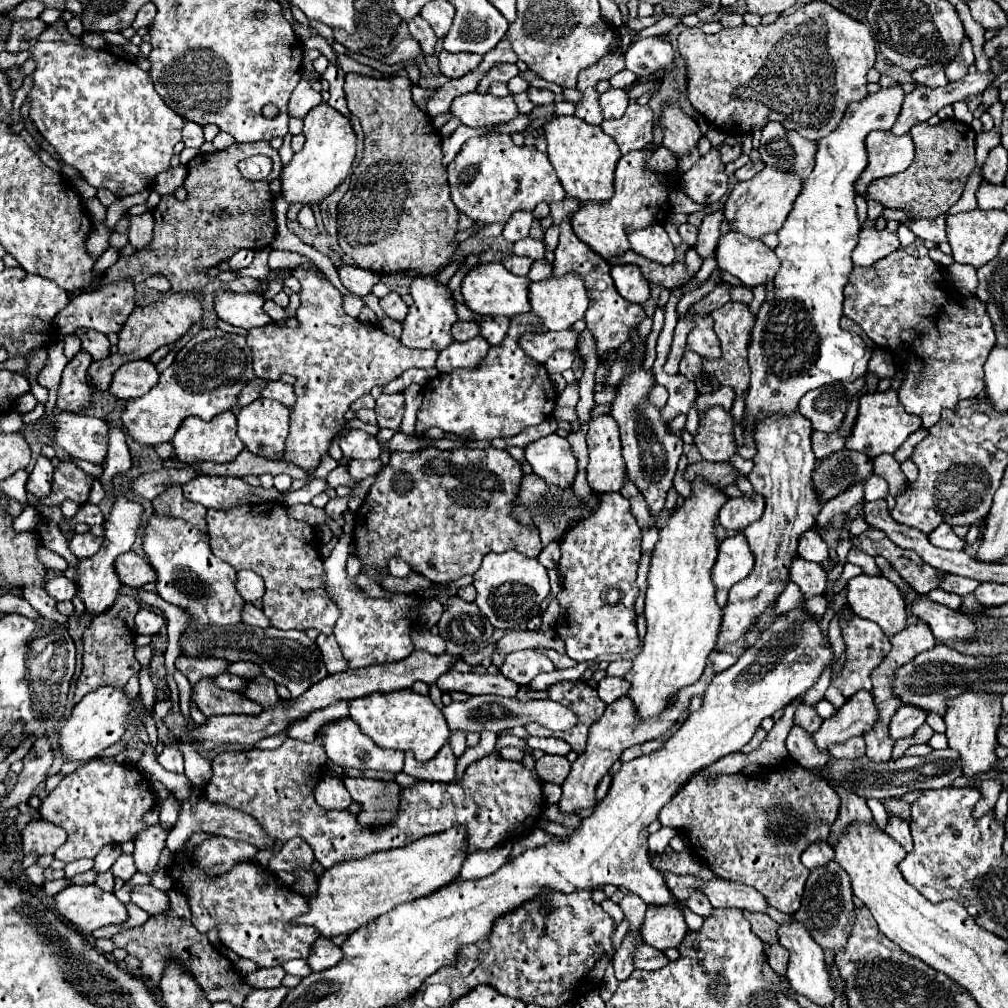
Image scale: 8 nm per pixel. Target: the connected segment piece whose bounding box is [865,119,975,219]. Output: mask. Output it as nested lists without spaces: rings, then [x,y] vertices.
[[[945,119],[939,125],[917,123],[911,129],[911,137],[915,143],[913,163],[903,173],[875,181],[865,197],[881,201],[887,209],[909,211],[915,219],[937,217],[959,201],[965,179],[975,167],[975,131],[967,123]]]

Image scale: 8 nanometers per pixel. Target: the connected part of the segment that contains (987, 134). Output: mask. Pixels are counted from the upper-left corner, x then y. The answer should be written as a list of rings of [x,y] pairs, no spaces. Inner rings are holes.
[[[995,129],[983,131],[983,133],[977,135],[977,165],[979,165],[979,167],[983,165],[987,153],[989,153],[993,147],[999,145],[999,137],[1001,137],[1001,135],[999,135]]]

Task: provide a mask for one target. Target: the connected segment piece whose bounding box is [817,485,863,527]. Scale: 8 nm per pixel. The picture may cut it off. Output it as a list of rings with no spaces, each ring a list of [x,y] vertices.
[[[863,485],[849,487],[845,493],[841,493],[839,497],[835,497],[835,499],[831,499],[831,501],[827,501],[823,505],[821,513],[817,515],[817,525],[823,527],[823,525],[827,525],[837,515],[845,517],[849,513],[849,509],[855,507],[859,501],[863,501]]]

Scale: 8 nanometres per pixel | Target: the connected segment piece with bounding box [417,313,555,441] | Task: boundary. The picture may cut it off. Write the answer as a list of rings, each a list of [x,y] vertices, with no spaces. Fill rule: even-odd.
[[[523,313],[523,315],[515,315],[511,319],[511,327],[509,327],[509,333],[505,335],[505,341],[497,347],[491,347],[487,357],[483,359],[483,363],[477,367],[477,369],[459,369],[459,371],[453,371],[451,375],[439,375],[435,379],[431,379],[423,391],[423,405],[417,413],[417,435],[423,433],[423,429],[427,427],[439,427],[443,431],[449,431],[449,433],[455,433],[459,437],[465,437],[465,439],[495,439],[495,437],[513,437],[517,433],[521,433],[525,427],[531,427],[531,425],[539,425],[545,421],[545,413],[547,411],[553,411],[555,409],[555,389],[551,385],[551,379],[547,375],[547,369],[537,363],[535,359],[531,359],[529,355],[525,355],[521,351],[521,347],[517,345],[517,337],[527,333],[531,325],[537,325],[537,319],[529,313]]]

